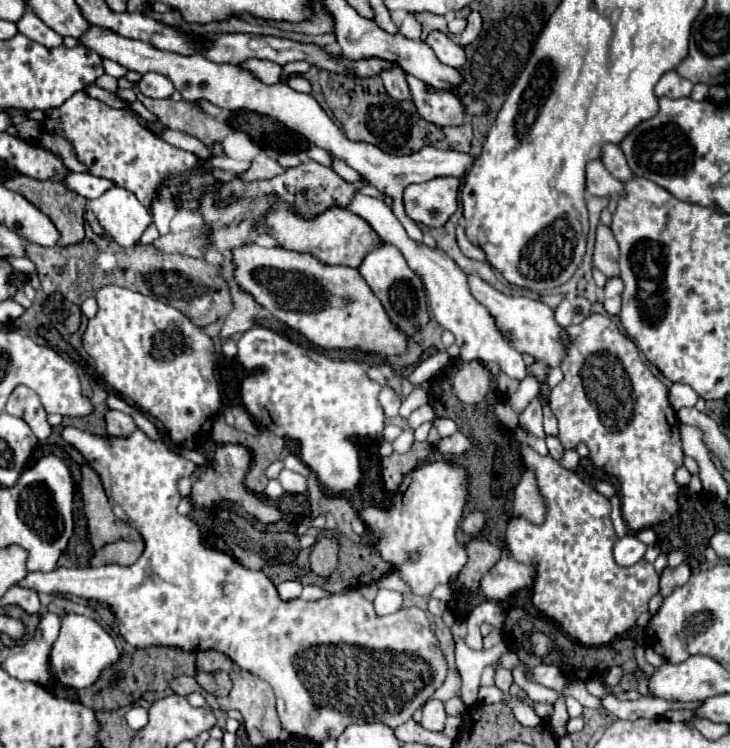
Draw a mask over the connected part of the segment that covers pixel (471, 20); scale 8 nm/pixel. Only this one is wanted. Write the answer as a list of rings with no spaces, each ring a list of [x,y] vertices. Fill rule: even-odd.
[[[471,11],[469,17],[467,17],[467,27],[465,27],[465,31],[461,33],[459,45],[461,45],[461,47],[469,45],[469,43],[479,35],[479,31],[481,31],[481,15],[479,15],[477,11]]]

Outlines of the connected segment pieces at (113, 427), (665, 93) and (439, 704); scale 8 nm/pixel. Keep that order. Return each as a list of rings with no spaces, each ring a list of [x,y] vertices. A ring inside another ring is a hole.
[[[115,409],[107,411],[105,423],[107,423],[107,435],[111,435],[111,437],[123,437],[123,435],[129,435],[129,431],[137,429],[137,425],[133,423],[133,419],[127,413],[115,411]]]
[[[675,71],[665,73],[659,83],[655,85],[655,95],[657,97],[669,97],[669,99],[681,99],[689,97],[693,91],[693,83],[689,79],[681,79]]]
[[[429,699],[425,705],[423,705],[423,719],[421,719],[421,725],[429,731],[441,731],[443,729],[443,723],[445,723],[445,707],[443,707],[443,701],[439,699]]]

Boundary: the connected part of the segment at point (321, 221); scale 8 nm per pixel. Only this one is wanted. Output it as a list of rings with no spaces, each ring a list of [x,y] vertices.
[[[277,203],[273,211],[265,215],[265,221],[271,229],[271,235],[279,241],[279,245],[289,247],[293,251],[311,253],[329,265],[359,267],[365,255],[369,255],[373,249],[383,245],[379,235],[373,231],[373,227],[365,219],[361,219],[359,215],[353,215],[349,209],[343,209],[343,207],[333,207],[323,215],[319,215],[317,219],[303,219],[297,213],[289,211],[285,203]]]

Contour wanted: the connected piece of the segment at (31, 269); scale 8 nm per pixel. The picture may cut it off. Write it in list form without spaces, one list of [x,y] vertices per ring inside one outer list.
[[[7,257],[7,259],[9,259],[9,263],[13,263],[15,269],[25,271],[27,275],[37,275],[37,267],[35,267],[35,263],[33,263],[29,257],[25,257],[25,259],[13,259],[13,257]]]

